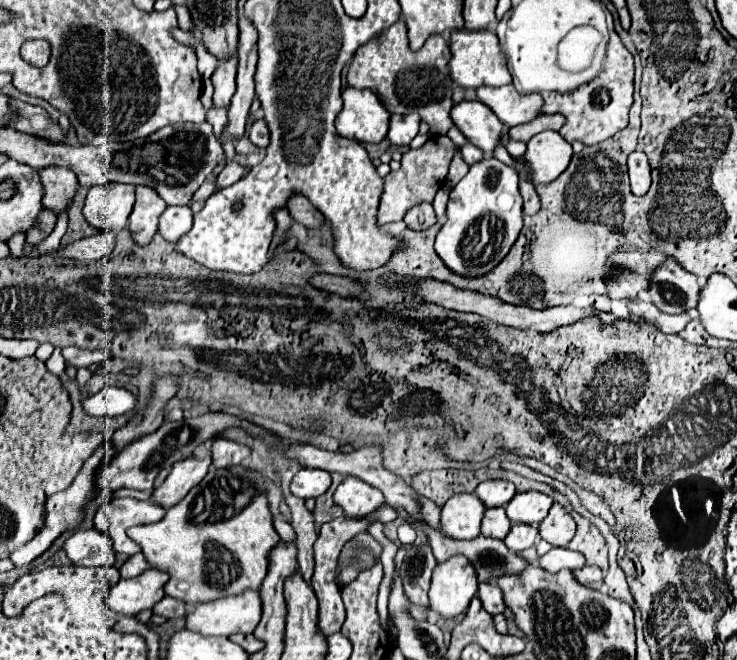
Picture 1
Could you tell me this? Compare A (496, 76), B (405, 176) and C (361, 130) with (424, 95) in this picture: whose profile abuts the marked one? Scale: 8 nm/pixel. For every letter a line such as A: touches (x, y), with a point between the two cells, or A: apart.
A: touches (448, 64)
B: touches (437, 134)
C: touches (373, 93)

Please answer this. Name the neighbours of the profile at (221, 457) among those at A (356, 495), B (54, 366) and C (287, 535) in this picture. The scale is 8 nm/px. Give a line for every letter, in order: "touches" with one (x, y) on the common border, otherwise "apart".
A: apart
B: apart
C: apart

